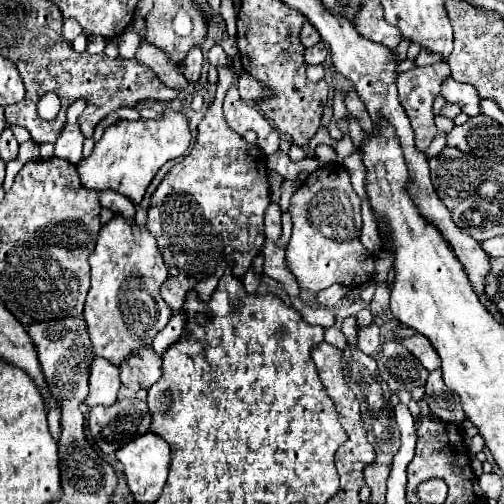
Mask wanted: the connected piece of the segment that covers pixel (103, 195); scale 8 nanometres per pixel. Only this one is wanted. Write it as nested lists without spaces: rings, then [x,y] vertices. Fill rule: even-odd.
[[[106,189],[106,191],[100,191],[98,197],[100,197],[102,207],[112,209],[114,213],[124,215],[126,219],[134,219],[134,213],[136,213],[134,211],[134,205],[132,205],[132,201],[128,197],[122,197],[122,193],[116,193],[116,191]]]

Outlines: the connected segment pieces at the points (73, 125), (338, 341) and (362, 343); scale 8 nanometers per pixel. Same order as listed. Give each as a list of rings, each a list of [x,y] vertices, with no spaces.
[[[70,115],[64,127],[64,133],[54,143],[54,155],[70,161],[72,165],[78,165],[82,159],[82,143],[84,143],[84,135],[80,133],[76,119]]]
[[[336,327],[326,329],[326,331],[324,331],[324,339],[326,339],[328,343],[332,343],[334,347],[340,347],[340,349],[344,349],[344,347],[348,345],[348,341],[346,341],[344,333],[342,333],[340,329],[336,329]]]
[[[376,323],[368,325],[368,327],[362,327],[358,331],[358,347],[360,351],[364,351],[366,355],[374,355],[378,351],[378,345],[380,345],[380,329]]]

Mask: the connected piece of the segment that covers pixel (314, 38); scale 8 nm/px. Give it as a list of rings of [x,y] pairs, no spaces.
[[[310,21],[304,23],[304,29],[302,29],[302,43],[306,47],[312,47],[316,43],[320,43],[320,33],[310,25]]]

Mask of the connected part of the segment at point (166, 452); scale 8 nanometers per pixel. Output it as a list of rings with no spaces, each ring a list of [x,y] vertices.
[[[144,433],[132,441],[128,441],[120,451],[116,451],[118,461],[124,465],[124,477],[134,493],[138,503],[154,503],[166,483],[168,469],[170,469],[170,445],[162,441],[162,437],[154,433]]]

